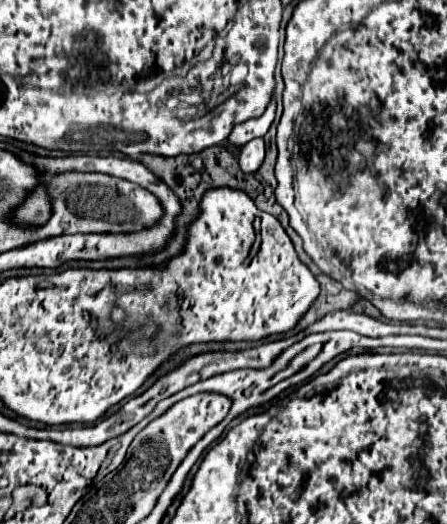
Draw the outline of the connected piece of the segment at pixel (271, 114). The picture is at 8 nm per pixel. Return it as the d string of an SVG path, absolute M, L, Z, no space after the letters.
M273 96L270 106L264 110L262 116L252 118L252 120L248 120L248 122L242 122L242 124L236 124L236 126L234 126L232 134L228 136L228 144L232 142L234 146L244 146L248 140L258 138L258 136L264 136L264 134L268 132L270 124L272 124L272 120L275 118L275 111L276 101Z

